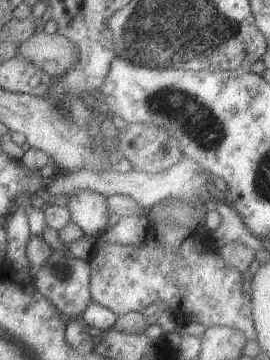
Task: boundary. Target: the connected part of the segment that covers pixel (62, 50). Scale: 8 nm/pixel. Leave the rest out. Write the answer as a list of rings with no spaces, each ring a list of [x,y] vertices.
[[[35,32],[27,35],[19,45],[18,53],[31,59],[53,78],[67,75],[79,61],[75,43],[59,33]]]

